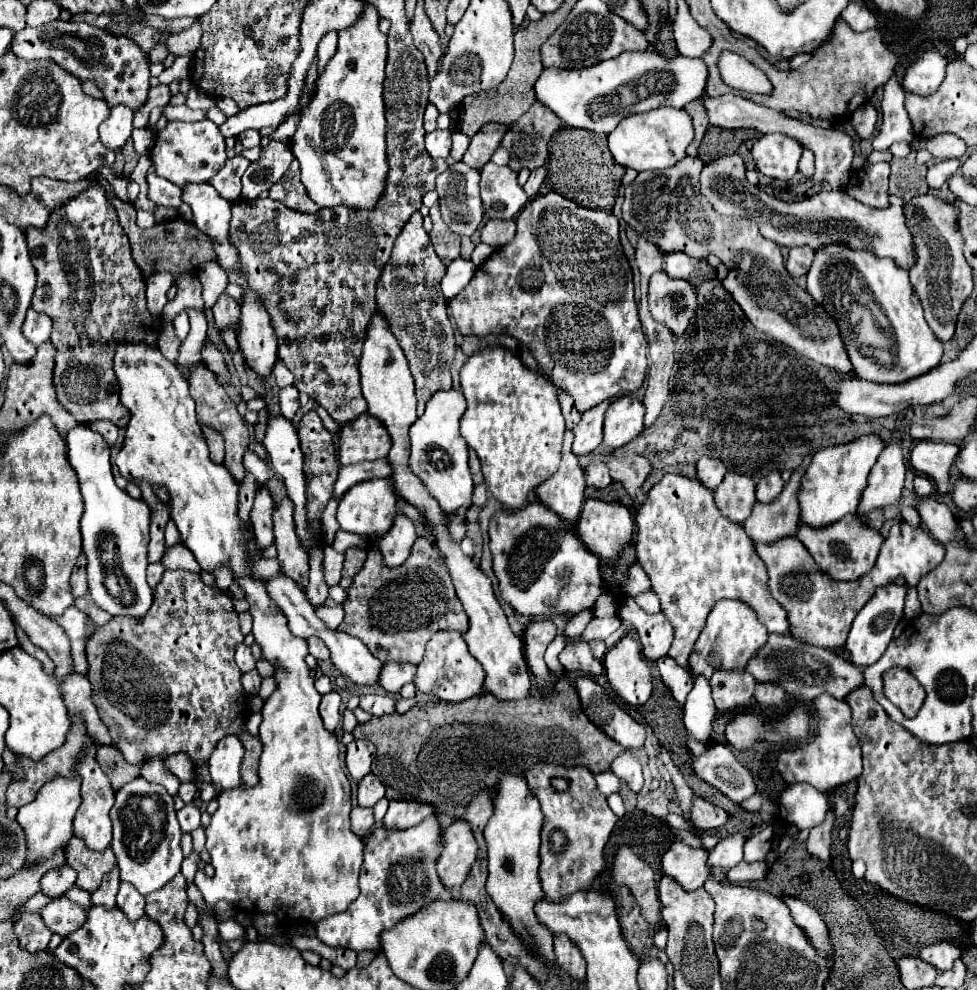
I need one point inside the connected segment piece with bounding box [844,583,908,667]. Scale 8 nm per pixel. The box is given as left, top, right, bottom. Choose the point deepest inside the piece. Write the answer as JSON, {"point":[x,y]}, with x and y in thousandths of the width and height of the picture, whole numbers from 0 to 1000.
{"point":[892,639]}

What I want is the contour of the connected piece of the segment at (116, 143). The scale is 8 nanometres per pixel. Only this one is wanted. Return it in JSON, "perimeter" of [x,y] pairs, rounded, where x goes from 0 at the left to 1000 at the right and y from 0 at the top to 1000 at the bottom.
{"perimeter":[[[113,108],[113,118],[102,126],[102,142],[108,151],[121,153],[129,146],[135,134],[135,118],[135,110]]]}

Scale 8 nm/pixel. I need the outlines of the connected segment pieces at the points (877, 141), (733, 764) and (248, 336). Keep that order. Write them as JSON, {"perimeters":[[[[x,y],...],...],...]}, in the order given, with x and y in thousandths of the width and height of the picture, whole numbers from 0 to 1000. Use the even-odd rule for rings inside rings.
{"perimeters":[[[[916,72],[911,82],[905,86],[905,100],[903,100],[903,128],[893,142],[897,153],[907,153],[917,142],[933,142],[936,130],[933,122],[925,110],[925,92],[917,80]]],[[[727,753],[719,765],[708,765],[706,773],[716,787],[733,795],[751,811],[759,811],[776,799],[770,779],[755,769],[745,753]]],[[[252,296],[248,304],[248,332],[244,334],[244,351],[256,369],[266,381],[272,381],[285,365],[280,334],[276,330],[276,320],[268,312],[260,296]]]]}

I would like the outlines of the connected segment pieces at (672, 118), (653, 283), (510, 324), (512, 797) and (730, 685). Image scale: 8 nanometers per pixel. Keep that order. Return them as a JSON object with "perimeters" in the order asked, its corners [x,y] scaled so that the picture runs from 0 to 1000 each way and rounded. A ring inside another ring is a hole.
{"perimeters":[[[[673,108],[661,114],[639,118],[631,130],[622,136],[622,151],[633,167],[651,173],[671,173],[688,169],[692,163],[702,159],[702,148],[710,138],[708,120],[702,110]]],[[[680,274],[665,280],[663,294],[665,316],[671,324],[682,328],[690,338],[702,334],[710,312],[712,312],[712,292],[700,282],[688,282]]],[[[561,193],[559,197],[551,197],[547,201],[542,201],[538,205],[538,209],[532,213],[532,217],[528,219],[528,227],[530,233],[526,237],[526,241],[522,243],[522,247],[518,247],[516,252],[508,252],[499,264],[495,264],[485,280],[481,282],[481,286],[477,288],[477,292],[473,296],[469,296],[465,302],[459,304],[459,312],[461,318],[465,320],[469,334],[473,338],[499,338],[499,336],[518,336],[526,342],[530,342],[549,363],[553,377],[565,385],[565,389],[575,395],[581,397],[588,403],[588,411],[598,417],[604,411],[620,405],[622,401],[631,401],[631,399],[639,399],[639,397],[647,397],[651,395],[657,385],[659,385],[659,377],[663,371],[661,365],[661,342],[657,336],[657,328],[653,322],[653,310],[649,304],[649,290],[647,290],[647,274],[645,268],[641,264],[641,260],[637,258],[637,249],[635,249],[635,241],[633,241],[633,221],[624,215],[624,213],[612,213],[612,211],[600,211],[596,207],[590,207],[588,203]]],[[[514,781],[510,785],[508,803],[504,809],[506,821],[495,835],[495,847],[499,854],[499,890],[497,900],[514,924],[518,924],[528,942],[536,946],[536,951],[549,957],[557,969],[567,971],[565,951],[561,938],[555,938],[551,928],[547,926],[547,912],[557,906],[553,890],[551,890],[551,856],[553,856],[553,839],[555,839],[555,819],[551,807],[540,795],[534,781]]],[[[737,676],[727,686],[729,706],[735,718],[747,718],[766,712],[774,694],[772,684],[759,676]]]]}

